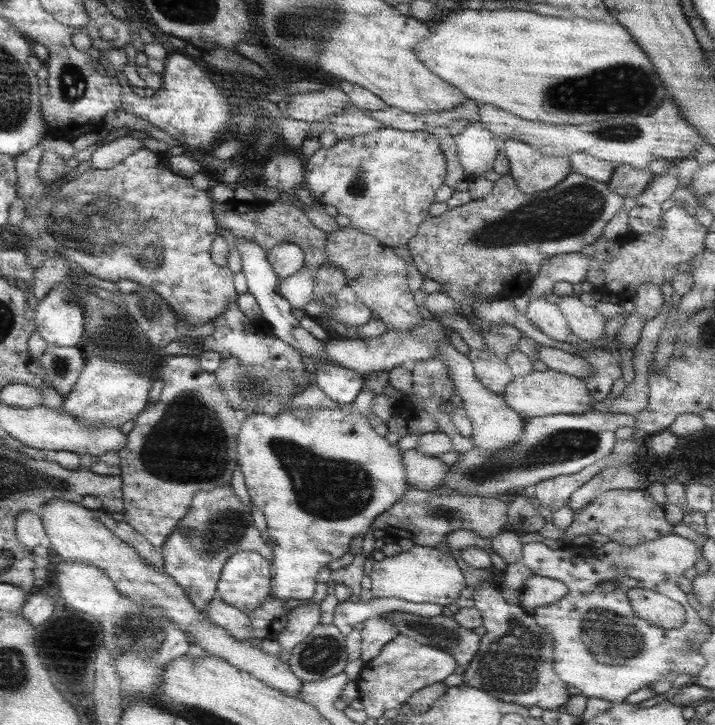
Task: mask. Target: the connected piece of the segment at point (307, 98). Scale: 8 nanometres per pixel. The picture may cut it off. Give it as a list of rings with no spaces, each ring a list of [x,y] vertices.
[[[326,87],[320,92],[310,92],[306,94],[294,94],[291,96],[288,105],[287,114],[294,120],[303,120],[304,122],[320,122],[325,118],[314,118],[314,116],[332,116],[332,110],[340,112],[347,108],[342,108],[346,102],[346,94],[335,88]]]

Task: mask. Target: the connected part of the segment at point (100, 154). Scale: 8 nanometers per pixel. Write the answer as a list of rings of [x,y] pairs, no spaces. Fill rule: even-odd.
[[[124,135],[114,141],[100,145],[92,154],[87,167],[96,170],[110,169],[142,147],[144,146],[140,139]]]

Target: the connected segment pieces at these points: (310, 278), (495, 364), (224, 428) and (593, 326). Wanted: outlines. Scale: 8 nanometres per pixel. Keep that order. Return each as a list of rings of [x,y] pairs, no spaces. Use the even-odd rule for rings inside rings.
[[[304,265],[298,272],[281,279],[279,291],[280,295],[290,303],[292,309],[303,310],[314,298],[314,287],[314,273]]]
[[[470,349],[467,357],[472,361],[475,377],[494,394],[502,395],[513,381],[511,368],[506,361],[486,350]]]
[[[175,351],[171,354],[166,363],[160,362],[155,368],[155,378],[161,378],[164,383],[162,392],[158,402],[154,407],[148,407],[144,409],[134,420],[135,425],[132,430],[127,434],[127,441],[125,448],[119,450],[118,456],[120,457],[119,469],[121,470],[121,489],[122,489],[122,500],[124,502],[124,514],[123,522],[126,522],[133,530],[136,530],[152,547],[158,549],[162,548],[166,544],[166,540],[170,538],[172,530],[178,526],[180,520],[184,519],[190,504],[192,504],[192,498],[194,494],[199,490],[212,490],[217,486],[230,487],[232,472],[237,466],[237,434],[241,427],[241,416],[238,410],[229,405],[226,400],[225,392],[218,386],[214,373],[204,371],[200,367],[199,359],[197,356],[180,356]]]
[[[560,296],[558,309],[567,318],[568,326],[574,334],[574,339],[599,340],[604,337],[607,318],[592,306],[586,306],[580,298]]]

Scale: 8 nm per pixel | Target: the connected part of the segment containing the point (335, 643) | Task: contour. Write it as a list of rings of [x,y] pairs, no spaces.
[[[318,623],[307,638],[291,651],[290,670],[302,681],[314,682],[343,672],[347,663],[345,637],[331,624]]]

